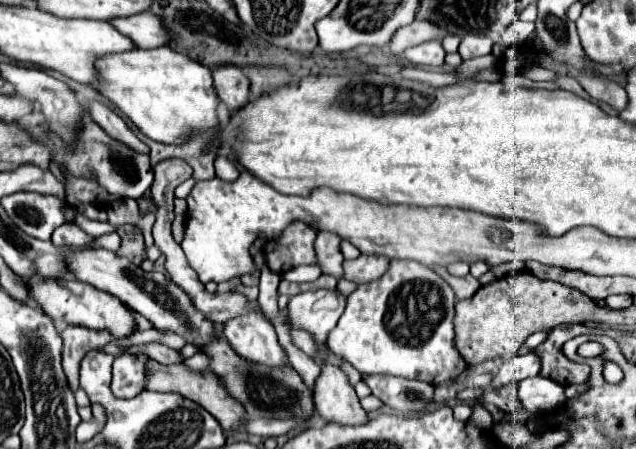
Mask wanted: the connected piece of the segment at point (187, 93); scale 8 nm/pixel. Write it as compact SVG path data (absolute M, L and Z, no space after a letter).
M170 47L156 49L132 49L124 53L110 53L96 59L98 81L94 89L110 99L146 137L160 143L184 143L188 139L188 131L216 131L218 115L216 115L216 93L212 87L210 69L192 61L184 53L176 53Z

